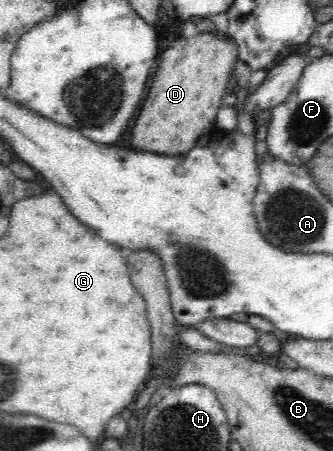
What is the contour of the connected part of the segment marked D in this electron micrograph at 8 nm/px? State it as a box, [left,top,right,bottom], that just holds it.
[132,25,238,156]

